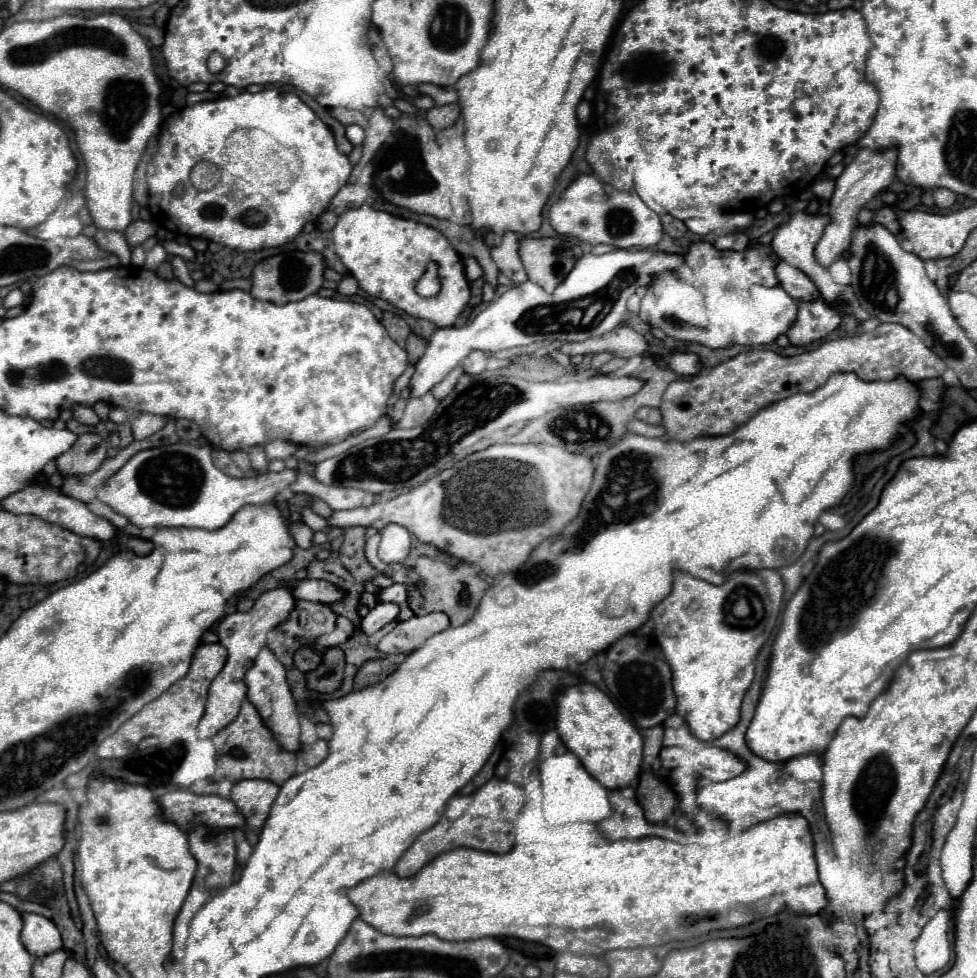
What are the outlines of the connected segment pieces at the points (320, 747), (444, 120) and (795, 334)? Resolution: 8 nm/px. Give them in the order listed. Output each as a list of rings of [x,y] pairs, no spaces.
[[[317,740],[315,744],[303,746],[303,748],[301,748],[301,754],[303,754],[303,762],[305,762],[307,766],[317,766],[317,764],[321,764],[321,760],[325,760],[325,756],[327,756],[327,742],[325,742],[325,740]]]
[[[445,104],[445,106],[435,106],[435,108],[427,110],[425,118],[429,120],[429,124],[433,124],[435,130],[443,130],[457,122],[459,112],[461,112],[459,104]]]
[[[821,298],[811,302],[799,300],[797,308],[797,318],[793,320],[787,332],[789,342],[795,346],[805,346],[815,340],[821,340],[823,336],[833,332],[841,322],[839,310],[835,306],[825,304]]]

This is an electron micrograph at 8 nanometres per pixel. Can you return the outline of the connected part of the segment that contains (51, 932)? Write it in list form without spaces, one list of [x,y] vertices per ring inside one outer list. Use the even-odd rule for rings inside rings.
[[[21,912],[21,918],[23,918],[21,942],[33,956],[41,958],[63,948],[61,934],[51,920],[31,912]]]

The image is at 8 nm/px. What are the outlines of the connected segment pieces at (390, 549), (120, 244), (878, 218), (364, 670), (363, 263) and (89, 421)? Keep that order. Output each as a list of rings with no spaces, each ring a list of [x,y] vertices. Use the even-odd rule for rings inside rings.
[[[387,524],[381,530],[379,558],[385,564],[403,564],[409,556],[409,546],[411,546],[409,530],[399,524]]]
[[[97,230],[95,242],[97,242],[97,246],[101,250],[117,254],[123,266],[129,266],[131,250],[129,250],[129,244],[127,244],[127,240],[125,240],[125,236],[121,232],[101,232],[101,230]]]
[[[881,208],[881,210],[877,210],[871,222],[879,222],[879,224],[883,224],[883,226],[885,226],[887,230],[891,230],[893,234],[899,232],[899,222],[897,222],[895,210],[891,210],[891,208]]]
[[[385,659],[369,660],[365,662],[357,672],[354,689],[359,690],[369,685],[376,684],[378,679],[380,681],[386,674],[391,673],[392,667],[387,664]]]
[[[363,204],[359,208],[351,208],[349,212],[339,214],[339,220],[337,220],[335,228],[331,230],[331,234],[333,234],[333,246],[335,246],[337,256],[341,258],[345,268],[359,280],[359,286],[369,296],[381,298],[381,300],[393,304],[395,308],[399,308],[401,312],[405,312],[409,316],[429,320],[437,326],[453,326],[453,322],[457,320],[457,316],[461,314],[461,310],[469,302],[469,282],[465,278],[463,258],[453,250],[451,242],[439,230],[435,230],[431,226],[425,226],[425,224],[415,222],[415,220],[399,218],[399,216],[393,216],[385,210],[375,210],[369,204]],[[429,262],[435,262],[439,266],[437,276],[441,282],[441,290],[433,298],[423,298],[415,292],[415,284],[425,274]]]
[[[73,406],[73,418],[79,420],[81,424],[87,424],[87,426],[95,426],[99,422],[99,416],[93,412],[91,406]]]

